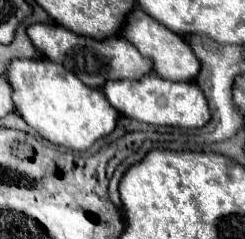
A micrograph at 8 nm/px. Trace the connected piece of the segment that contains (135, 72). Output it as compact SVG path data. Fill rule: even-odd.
M33 24L27 28L27 34L35 48L49 60L65 64L83 84L91 88L101 88L109 80L125 80L125 78L143 78L147 74L153 74L153 60L147 56L141 56L139 50L127 42L123 36L111 36L103 42L79 36L75 32L69 32L67 28L53 26L53 24Z

